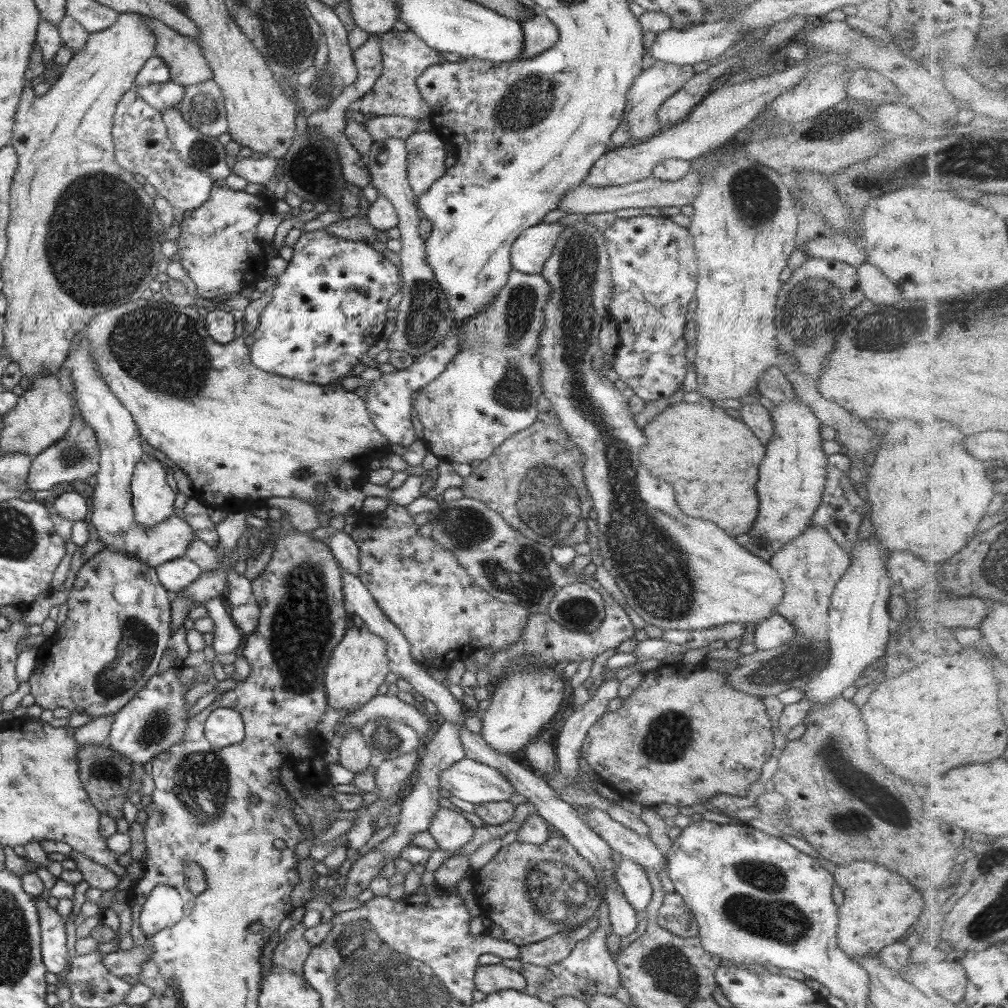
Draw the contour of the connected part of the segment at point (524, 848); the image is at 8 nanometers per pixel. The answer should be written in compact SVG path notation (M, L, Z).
M557 829L548 836L548 840L540 846L530 842L514 841L502 846L496 855L480 869L471 873L473 891L481 914L497 923L504 931L503 939L522 946L536 943L558 933L563 925L582 925L599 910L603 900L603 890L599 878L586 858L578 854L568 838Z

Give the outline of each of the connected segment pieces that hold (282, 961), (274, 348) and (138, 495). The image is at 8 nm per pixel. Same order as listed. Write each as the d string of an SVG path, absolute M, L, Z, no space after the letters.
M302 922L297 923L286 932L284 939L279 941L272 955L272 965L303 974L303 967L309 958L311 944L304 938L306 927Z
M324 229L302 232L288 268L273 280L272 300L263 308L258 328L252 335L252 364L264 372L323 387L350 376L350 370L361 362L364 354L374 352L388 320L389 300L401 291L400 272L382 253L376 252L369 243L341 240Z
M145 451L131 477L134 519L148 529L174 515L176 493L167 484L164 468L161 461Z

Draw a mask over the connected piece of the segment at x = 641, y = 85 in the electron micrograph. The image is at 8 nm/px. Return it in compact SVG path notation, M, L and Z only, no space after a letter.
M657 61L656 64L643 70L643 73L635 78L626 93L626 106L623 112L623 120L628 124L631 134L630 144L647 141L664 130L658 120L658 109L665 104L666 99L678 92L694 75L692 65L676 67L670 63Z

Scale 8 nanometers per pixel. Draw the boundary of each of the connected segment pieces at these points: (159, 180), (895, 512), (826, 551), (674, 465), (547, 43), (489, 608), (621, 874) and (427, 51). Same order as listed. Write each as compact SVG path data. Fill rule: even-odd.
M134 86L122 95L118 103L111 133L116 163L134 173L138 179L152 184L157 195L170 202L174 212L195 210L210 199L215 181L206 172L200 172L180 160L178 150L168 138L162 112L142 99Z
M896 420L890 422L886 436L883 432L884 444L881 443L877 449L866 489L874 532L889 552L912 552L924 562L941 564L960 554L968 542L976 538L978 528L996 498L996 489L993 480L986 478L986 466L964 450L964 438L966 436L950 422L918 424L912 420Z
M814 524L770 558L769 563L778 572L785 588L782 603L775 612L796 628L797 636L804 636L812 642L826 637L831 596L836 583L850 566L850 560L848 552L840 548L826 528Z
M700 397L695 403L680 401L668 405L643 429L648 444L640 448L642 464L674 486L676 502L688 516L712 520L730 536L748 532L758 514L758 466L765 455L765 445L752 430L726 414L710 399Z
M541 12L535 17L522 22L524 32L524 49L520 59L537 57L541 52L547 51L559 39L559 30Z
M394 502L378 514L370 514L368 524L354 526L350 536L360 548L360 580L374 597L375 604L396 624L411 646L412 658L418 663L428 662L439 666L446 660L448 652L456 650L465 659L475 650L486 648L490 652L504 651L508 645L518 641L522 629L526 627L529 612L520 605L496 600L482 586L478 586L464 566L458 564L456 556L438 546L434 538L419 533L420 526L415 523L404 508Z
M622 858L615 874L626 900L636 912L647 910L652 898L652 885L646 870L631 859Z
M392 30L378 35L382 48L382 73L374 86L357 102L356 107L364 115L400 115L414 119L426 118L431 114L430 105L418 91L416 80L428 66L443 62L442 55L423 42L414 32Z

